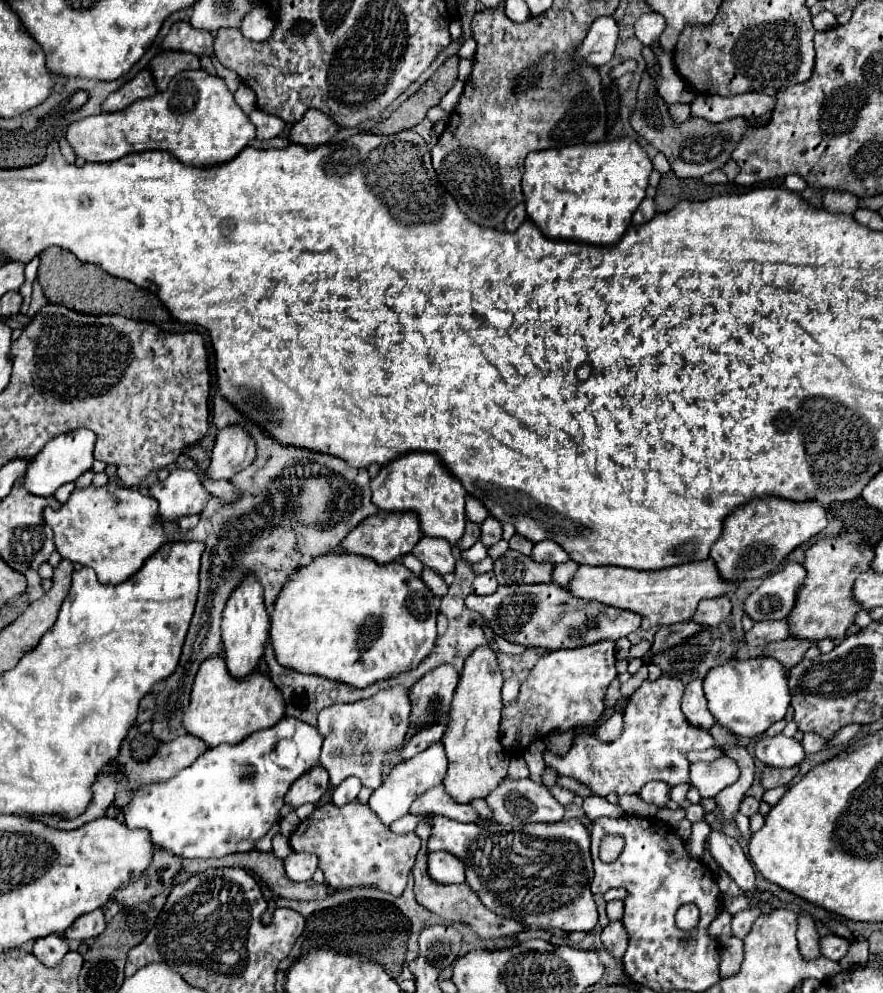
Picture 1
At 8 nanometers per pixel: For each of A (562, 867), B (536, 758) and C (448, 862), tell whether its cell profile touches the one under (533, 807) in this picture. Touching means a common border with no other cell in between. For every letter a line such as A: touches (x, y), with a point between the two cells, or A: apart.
A: touches (538, 821)
B: touches (534, 781)
C: apart

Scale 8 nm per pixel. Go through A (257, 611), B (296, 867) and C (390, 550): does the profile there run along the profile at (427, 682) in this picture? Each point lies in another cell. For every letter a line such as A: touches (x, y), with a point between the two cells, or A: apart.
A: apart
B: apart
C: apart

